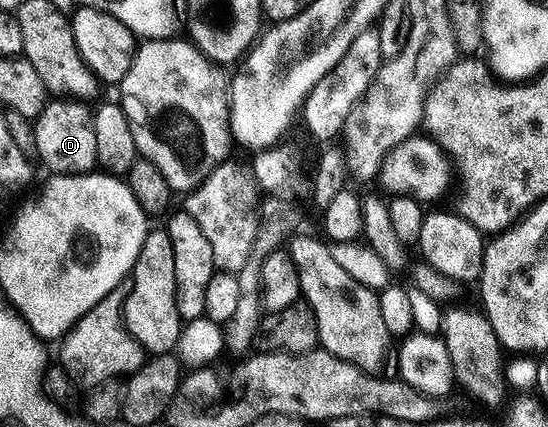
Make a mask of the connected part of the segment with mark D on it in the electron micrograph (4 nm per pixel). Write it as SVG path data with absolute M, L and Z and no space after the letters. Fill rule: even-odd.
M55 97L45 104L35 125L35 152L56 175L85 175L97 167L97 140L93 134L95 120L86 102L70 97Z

